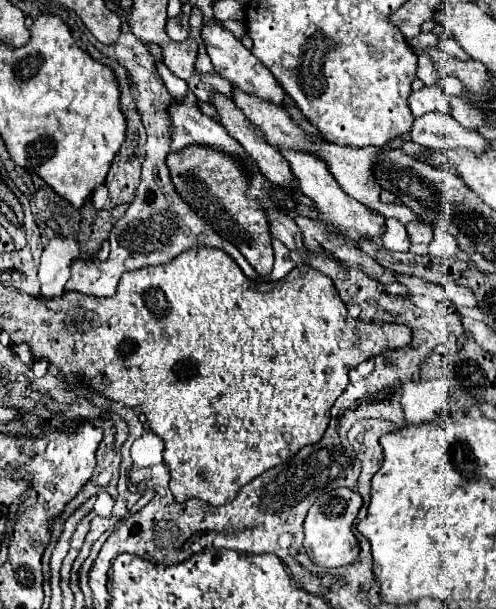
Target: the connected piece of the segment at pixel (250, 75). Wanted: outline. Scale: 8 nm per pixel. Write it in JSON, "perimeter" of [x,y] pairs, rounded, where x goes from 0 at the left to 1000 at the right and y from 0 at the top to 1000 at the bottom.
{"perimeter":[[[427,33],[427,36],[411,36],[407,39],[407,66],[411,66],[411,76],[415,76],[415,85],[431,105],[431,115],[444,122],[444,125],[456,125],[472,141],[484,141],[492,151],[500,154],[516,154],[532,164],[544,164],[560,174],[573,174],[573,164],[577,164],[577,154],[573,148],[560,141],[560,135],[552,131],[552,125],[544,122],[544,115],[536,115],[512,92],[504,82],[496,82],[488,76],[488,69],[468,56],[460,53],[456,46],[448,46],[448,39],[440,33]]]}

